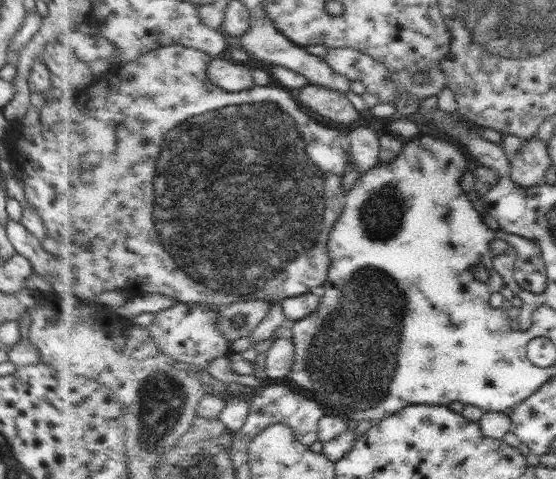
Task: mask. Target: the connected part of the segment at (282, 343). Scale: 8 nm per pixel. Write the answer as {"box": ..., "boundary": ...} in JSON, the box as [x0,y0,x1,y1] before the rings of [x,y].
{"box":[267,334,297,380],"boundary":[[[287,334],[274,341],[267,355],[267,372],[270,377],[280,380],[290,377],[297,360],[297,347],[294,339]]]}

